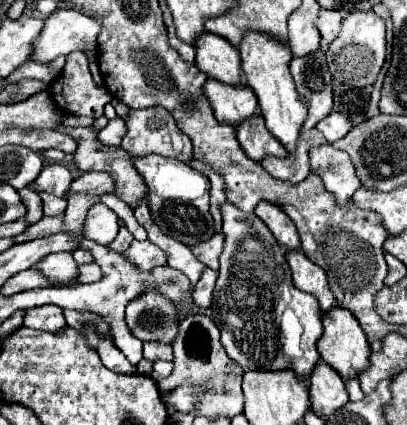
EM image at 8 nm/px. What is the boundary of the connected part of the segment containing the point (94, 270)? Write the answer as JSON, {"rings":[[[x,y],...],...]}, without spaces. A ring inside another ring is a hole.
{"rings":[[[96,262],[90,264],[80,264],[80,274],[78,274],[78,282],[82,284],[90,284],[90,282],[98,282],[102,278],[102,270]]]}

